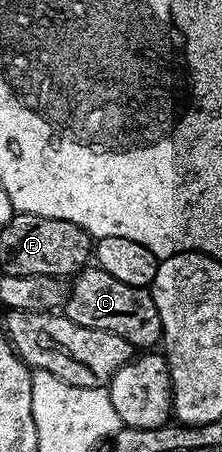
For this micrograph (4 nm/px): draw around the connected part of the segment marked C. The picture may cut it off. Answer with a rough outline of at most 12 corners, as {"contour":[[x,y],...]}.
{"contour":[[97,267],[69,282],[64,315],[138,351],[162,341],[149,288]]}

